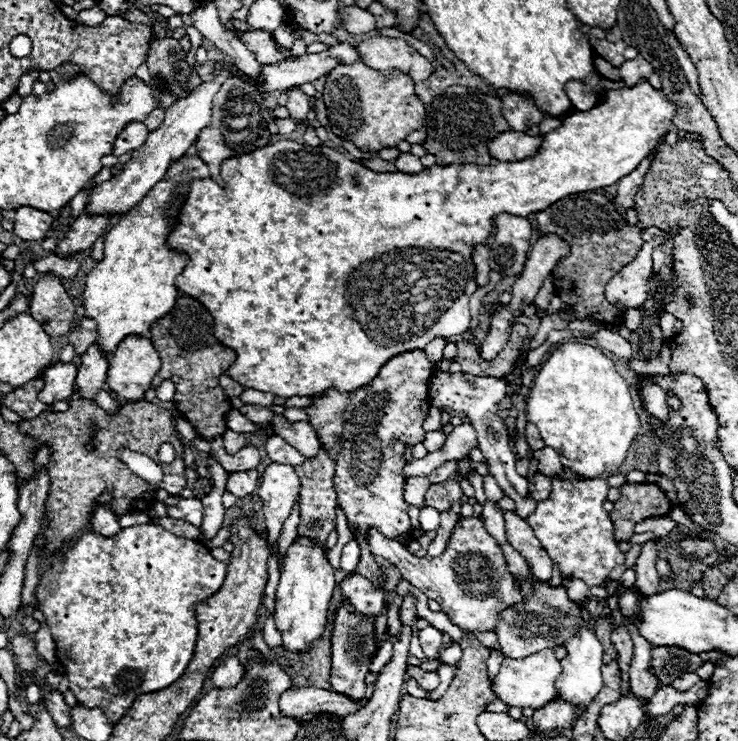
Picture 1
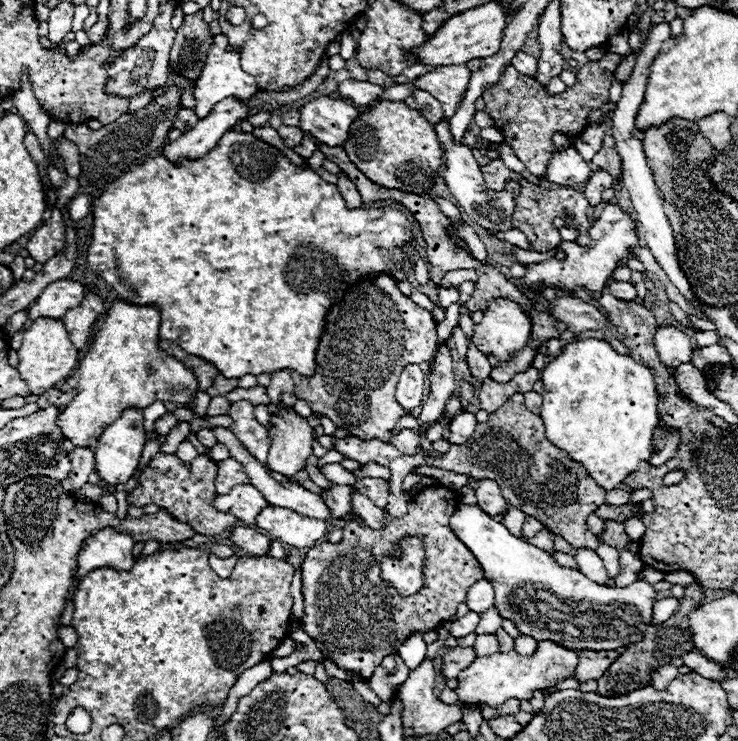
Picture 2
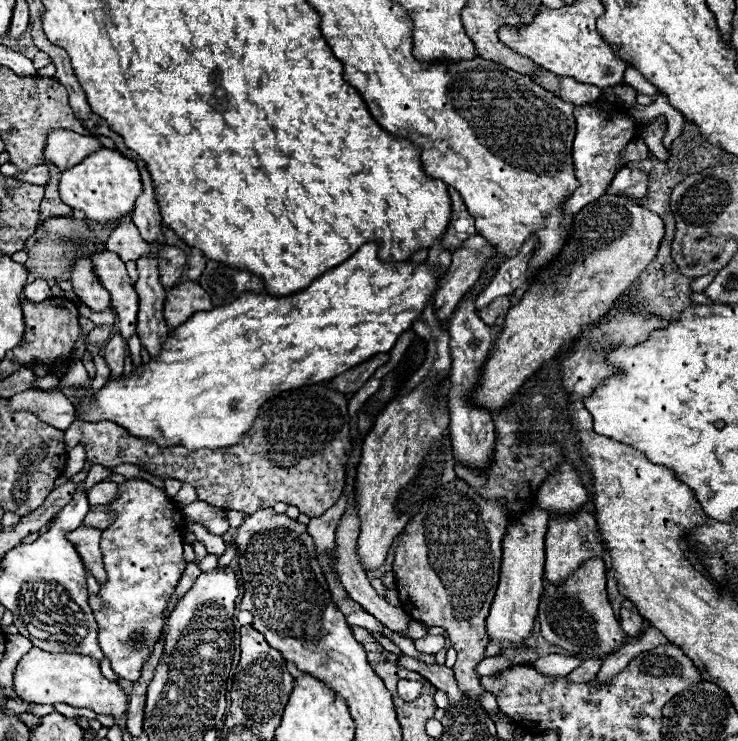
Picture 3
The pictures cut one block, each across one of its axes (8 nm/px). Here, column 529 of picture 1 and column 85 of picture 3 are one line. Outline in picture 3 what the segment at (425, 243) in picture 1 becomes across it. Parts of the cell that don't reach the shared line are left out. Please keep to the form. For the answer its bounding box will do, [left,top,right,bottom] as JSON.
[60,148,142,224]

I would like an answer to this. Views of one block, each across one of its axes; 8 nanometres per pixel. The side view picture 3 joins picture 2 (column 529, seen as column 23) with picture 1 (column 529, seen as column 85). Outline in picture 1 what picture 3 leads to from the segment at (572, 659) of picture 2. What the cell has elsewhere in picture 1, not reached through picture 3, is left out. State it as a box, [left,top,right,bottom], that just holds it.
[492,650,562,710]

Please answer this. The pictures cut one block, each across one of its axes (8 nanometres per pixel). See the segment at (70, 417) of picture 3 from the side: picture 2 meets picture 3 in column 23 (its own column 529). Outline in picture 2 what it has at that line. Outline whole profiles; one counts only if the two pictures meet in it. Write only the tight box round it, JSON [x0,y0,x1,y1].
[524,392,542,414]

